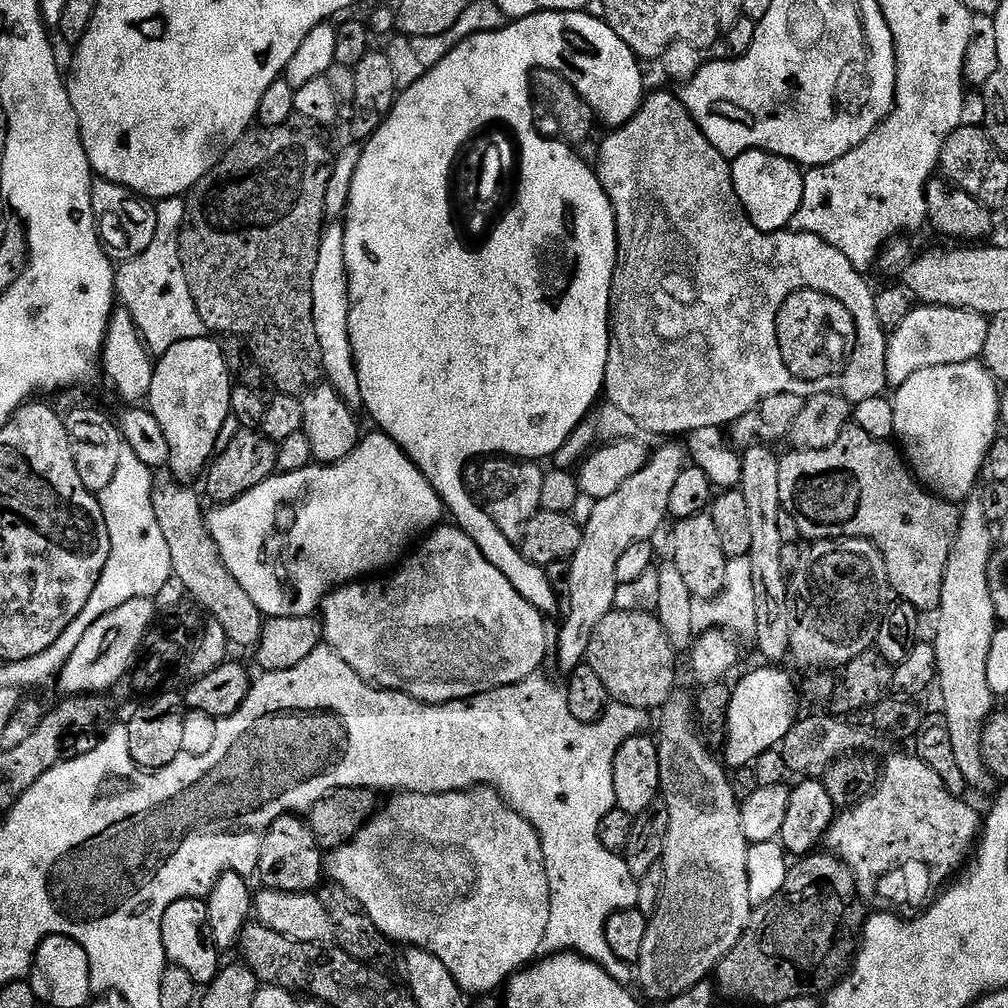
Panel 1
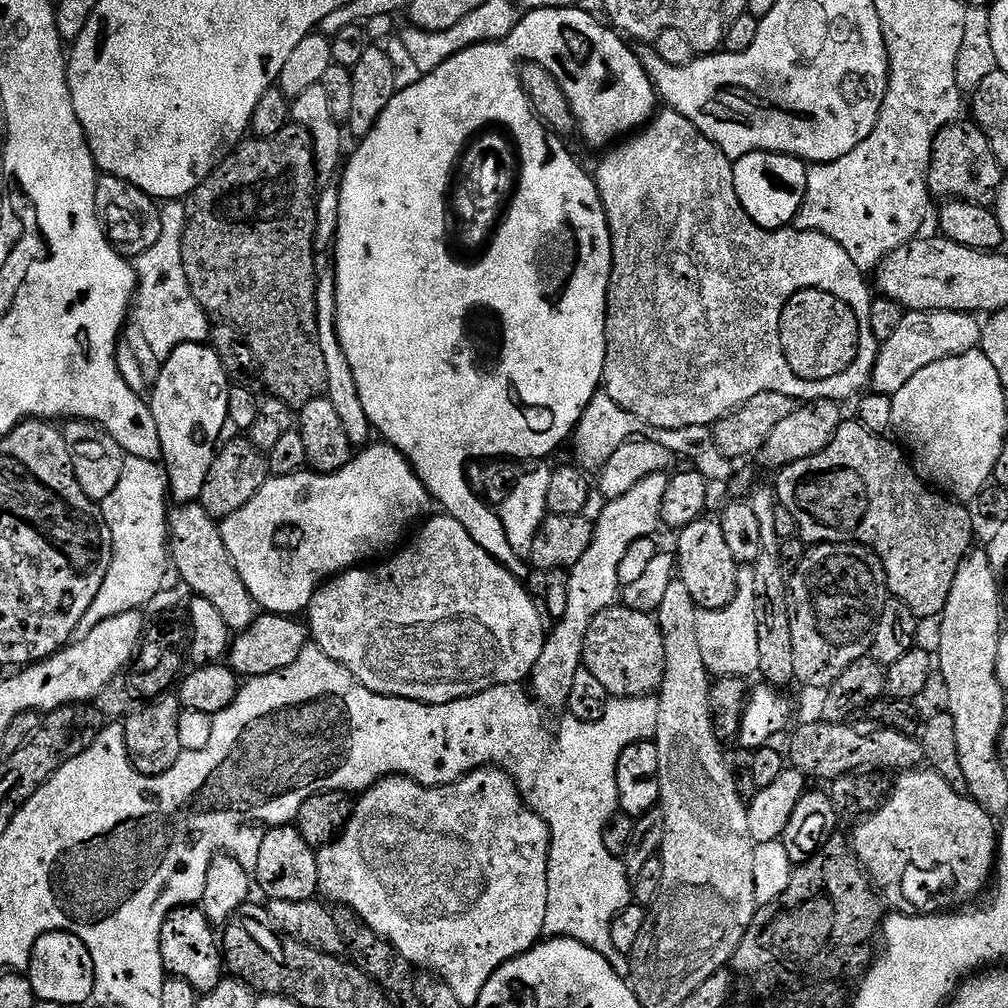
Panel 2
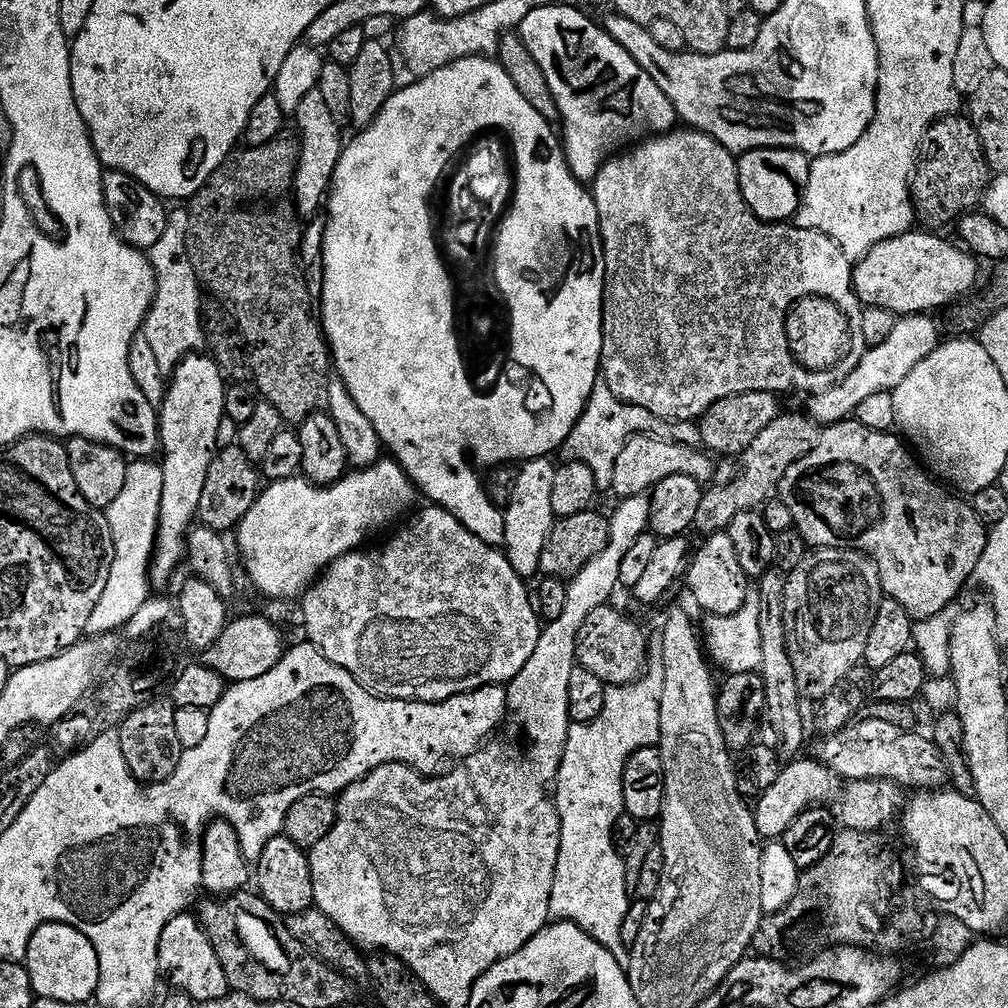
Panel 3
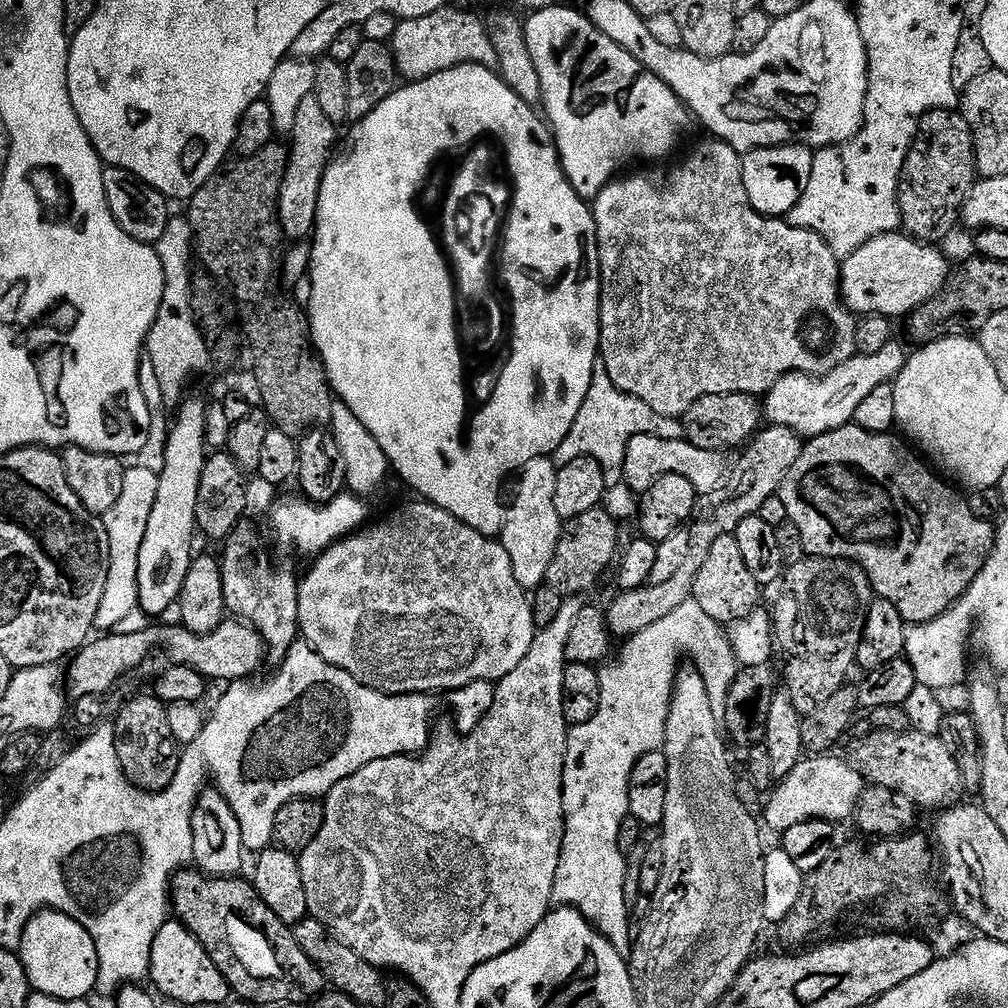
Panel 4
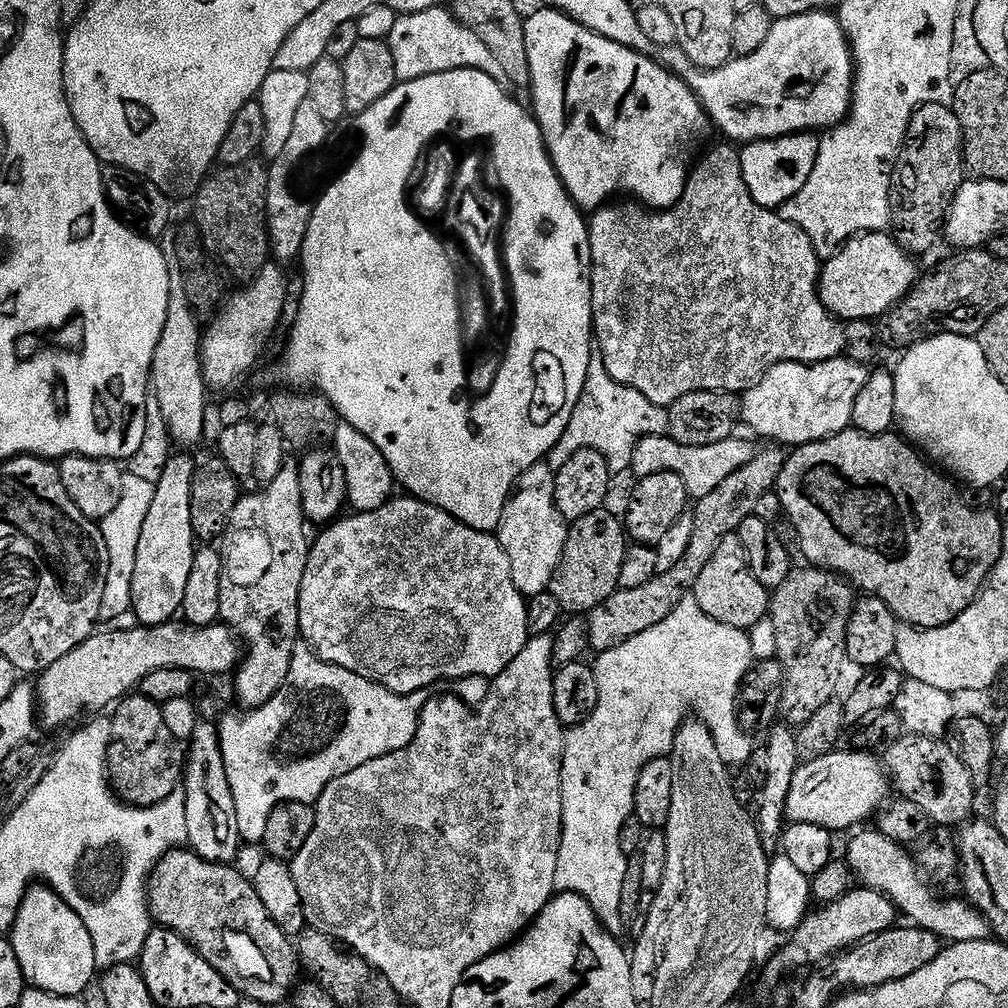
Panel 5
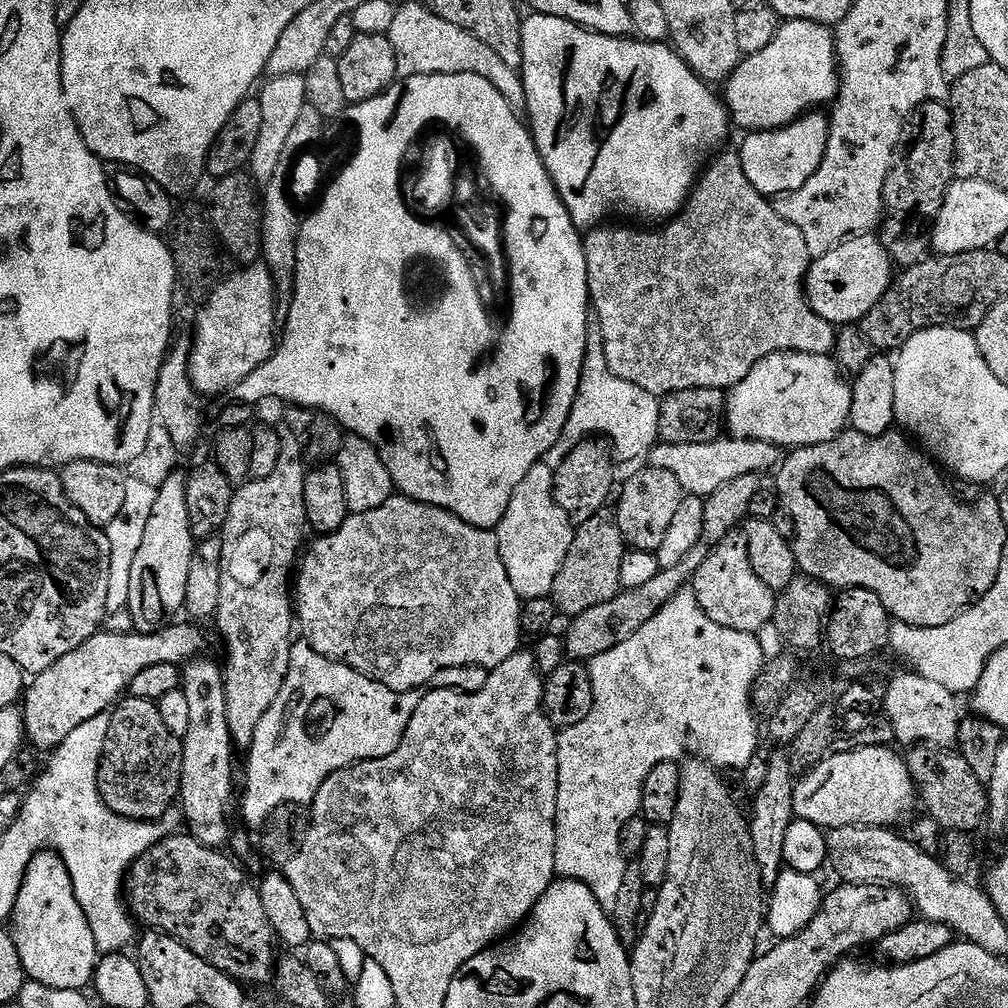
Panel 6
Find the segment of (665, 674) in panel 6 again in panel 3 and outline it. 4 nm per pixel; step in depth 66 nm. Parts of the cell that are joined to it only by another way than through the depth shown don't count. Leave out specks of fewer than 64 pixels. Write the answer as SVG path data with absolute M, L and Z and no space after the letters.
M649 667L647 671L641 675L639 680L633 684L617 684L609 687L604 693L604 705L602 706L602 714L596 720L592 720L589 724L572 724L568 730L568 745L564 751L564 763L561 764L556 782L554 785L554 799L556 801L556 810L560 815L560 849L558 850L558 866L554 874L554 890L550 894L550 917L553 921L559 922L565 920L571 924L576 924L582 930L586 930L586 934L590 934L590 938L594 938L594 942L598 942L602 946L606 946L606 950L610 950L610 954L614 954L614 962L618 962L618 966L622 966L625 970L630 966L630 958L632 957L629 945L622 942L622 922L628 913L628 905L630 903L630 893L627 890L626 870L624 869L624 857L618 851L615 844L612 843L612 831L614 830L614 822L619 816L625 815L624 795L622 794L622 774L626 770L626 762L638 750L650 748L659 745L660 742L660 695L662 694L662 678L663 671L659 667Z

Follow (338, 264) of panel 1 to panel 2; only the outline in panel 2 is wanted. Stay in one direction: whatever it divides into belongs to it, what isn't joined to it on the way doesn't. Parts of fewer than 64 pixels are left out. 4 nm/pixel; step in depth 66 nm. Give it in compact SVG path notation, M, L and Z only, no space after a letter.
M331 271L319 273L316 281L316 317L318 318L318 335L322 344L322 358L326 358L326 382L328 390L326 398L338 410L338 418L342 418L342 430L346 430L346 438L354 446L364 446L373 439L374 429L366 418L366 409L362 406L362 398L358 398L358 386L354 382L354 374L336 333L336 277Z

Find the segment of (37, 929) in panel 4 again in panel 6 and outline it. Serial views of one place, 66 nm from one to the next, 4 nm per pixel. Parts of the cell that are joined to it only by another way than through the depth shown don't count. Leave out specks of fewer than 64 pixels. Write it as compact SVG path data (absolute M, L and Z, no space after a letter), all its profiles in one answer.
M45 850L38 853L30 862L22 886L18 890L10 924L16 927L16 929L12 927L10 933L24 967L24 975L31 983L50 986L54 990L74 990L75 992L87 989L87 984L89 987L93 983L98 959L94 930L90 930L90 922L74 894L72 879L63 860L55 852Z

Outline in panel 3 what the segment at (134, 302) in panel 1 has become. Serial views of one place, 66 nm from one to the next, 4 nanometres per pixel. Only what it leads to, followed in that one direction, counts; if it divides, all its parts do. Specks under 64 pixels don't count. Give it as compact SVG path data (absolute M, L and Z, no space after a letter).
M182 206L173 207L168 213L166 231L150 250L152 269L156 275L156 293L142 329L157 359L160 372L165 376L175 372L185 357L196 353L196 344L200 344L200 324L196 324L195 284L184 257L184 244L187 240L187 209Z

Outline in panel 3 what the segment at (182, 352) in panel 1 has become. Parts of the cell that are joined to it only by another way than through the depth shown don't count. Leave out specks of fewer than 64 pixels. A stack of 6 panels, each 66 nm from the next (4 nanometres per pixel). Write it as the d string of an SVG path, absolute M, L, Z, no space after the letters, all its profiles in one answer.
M192 353L185 357L167 381L164 403L158 408L160 421L159 451L164 451L162 459L162 508L156 530L156 549L152 552L152 569L148 578L153 589L164 588L172 580L172 575L186 560L188 534L197 519L198 502L202 502L202 489L206 486L206 470L218 450L218 436L225 421L225 394L227 383L221 378L221 370L211 357L203 353Z

